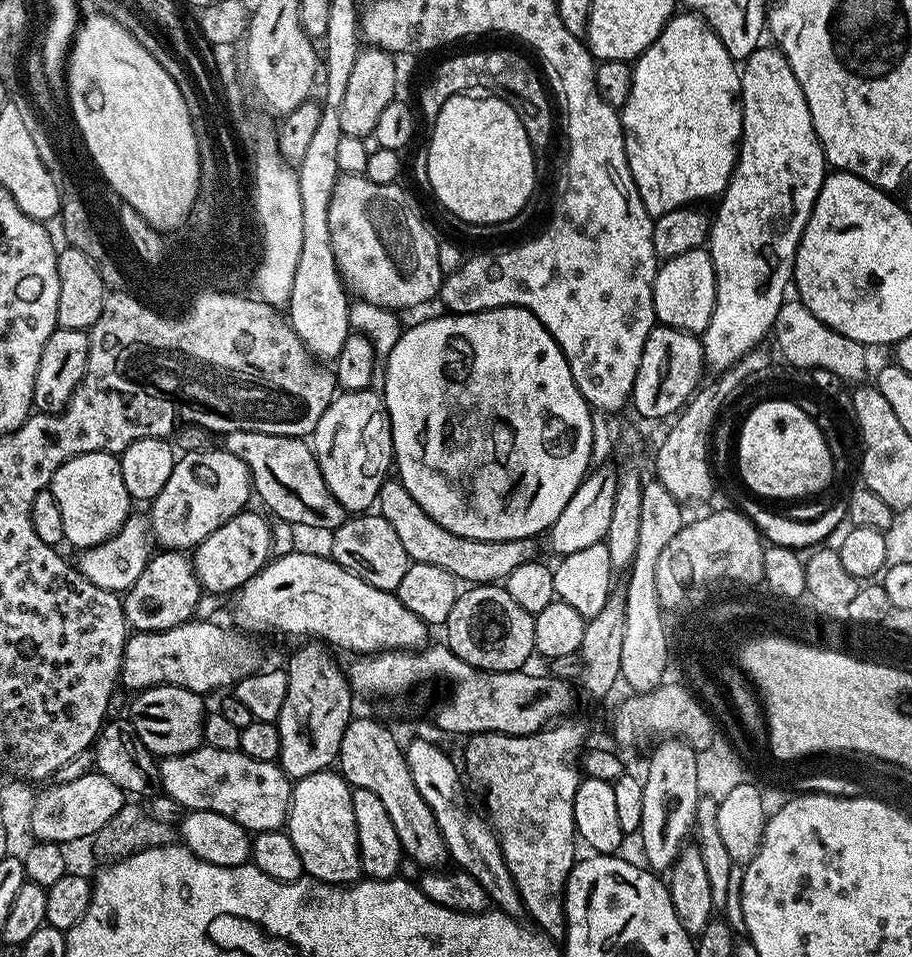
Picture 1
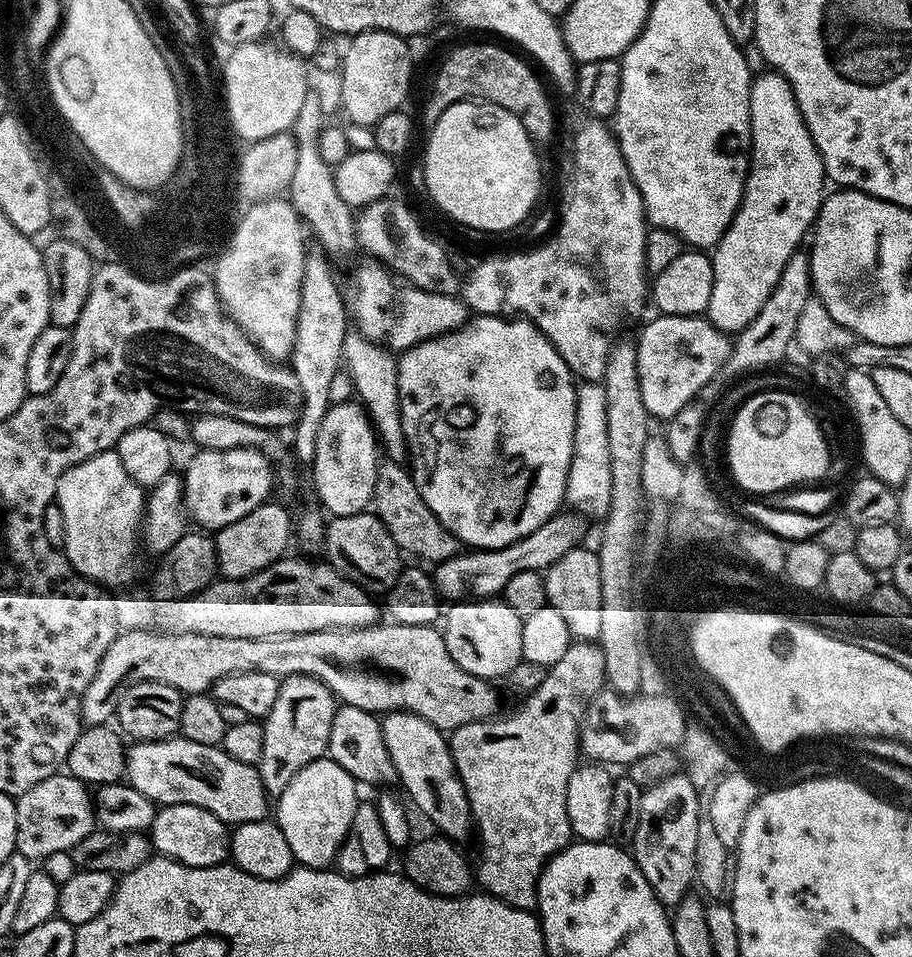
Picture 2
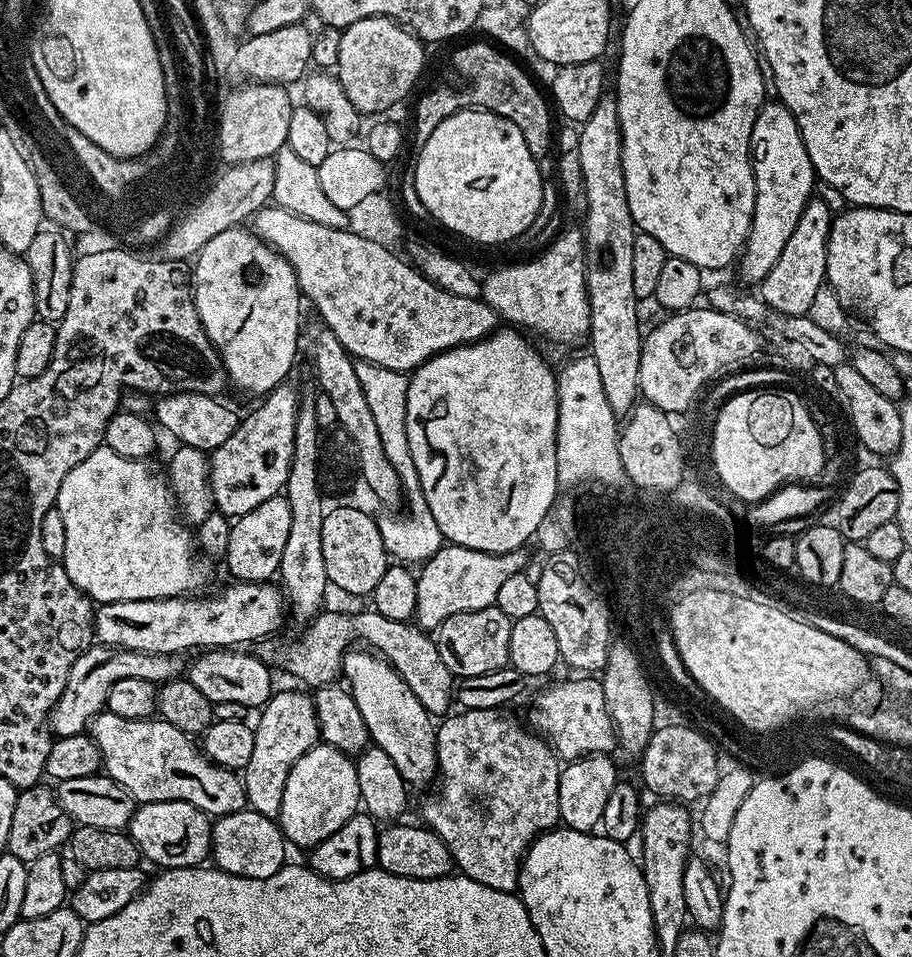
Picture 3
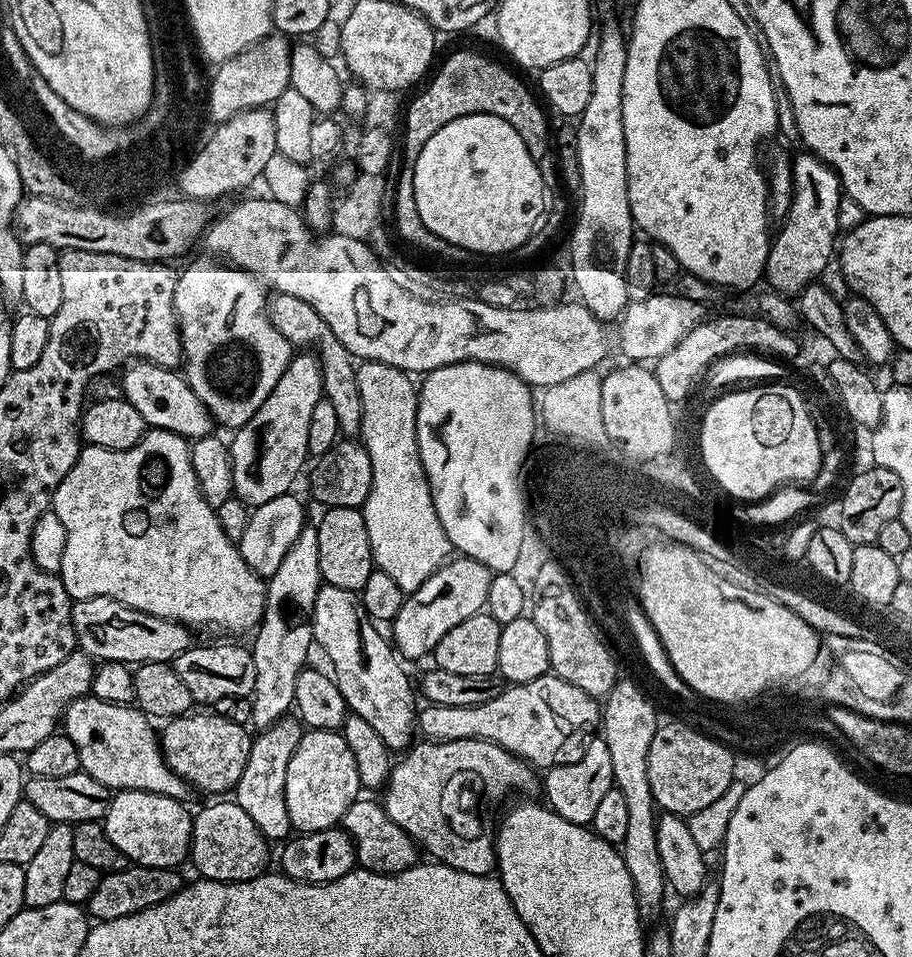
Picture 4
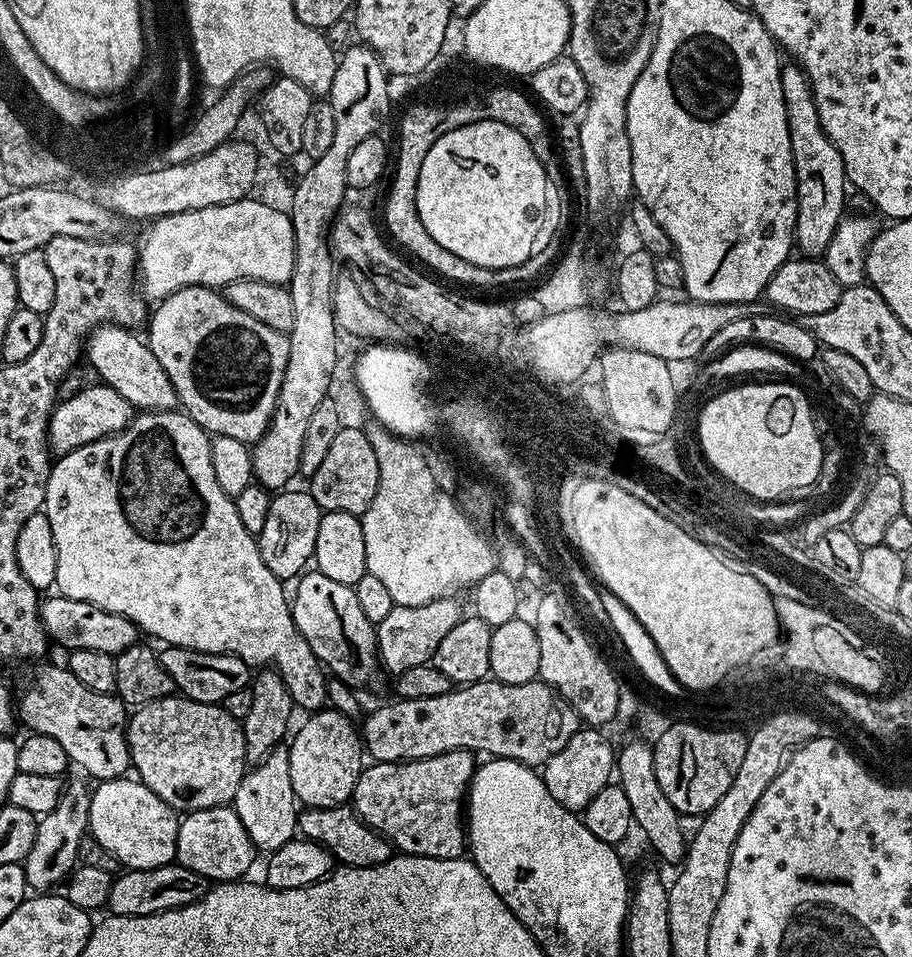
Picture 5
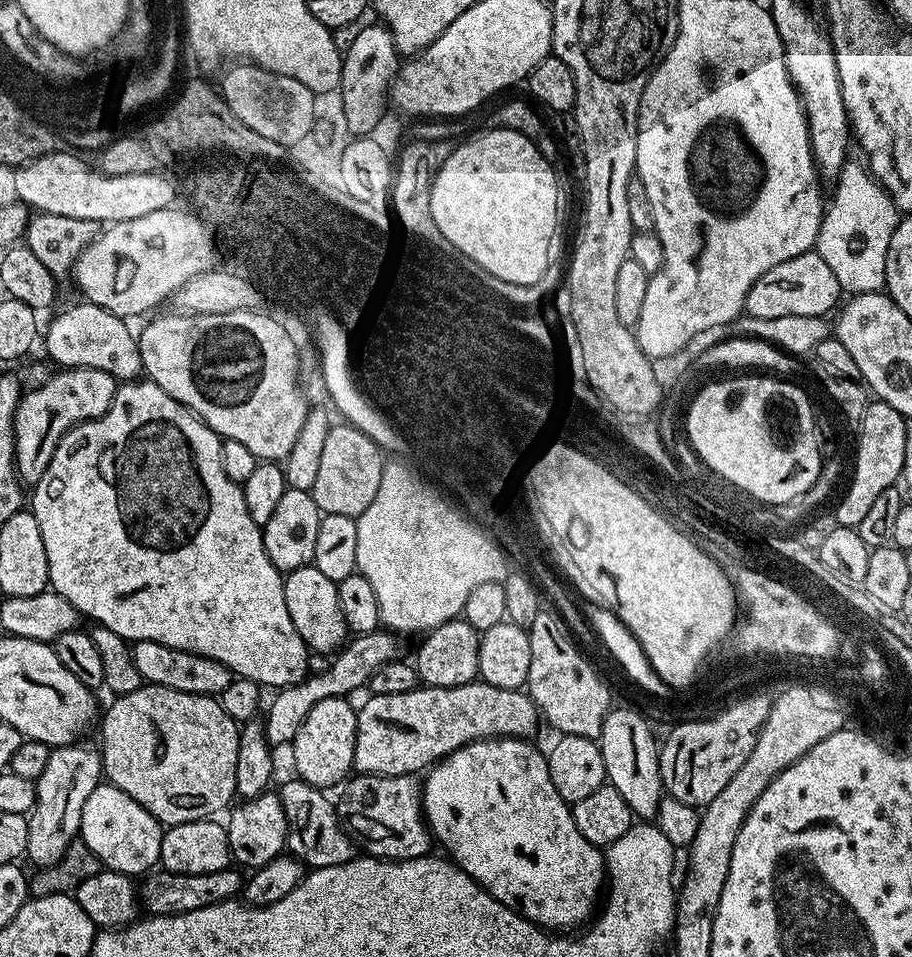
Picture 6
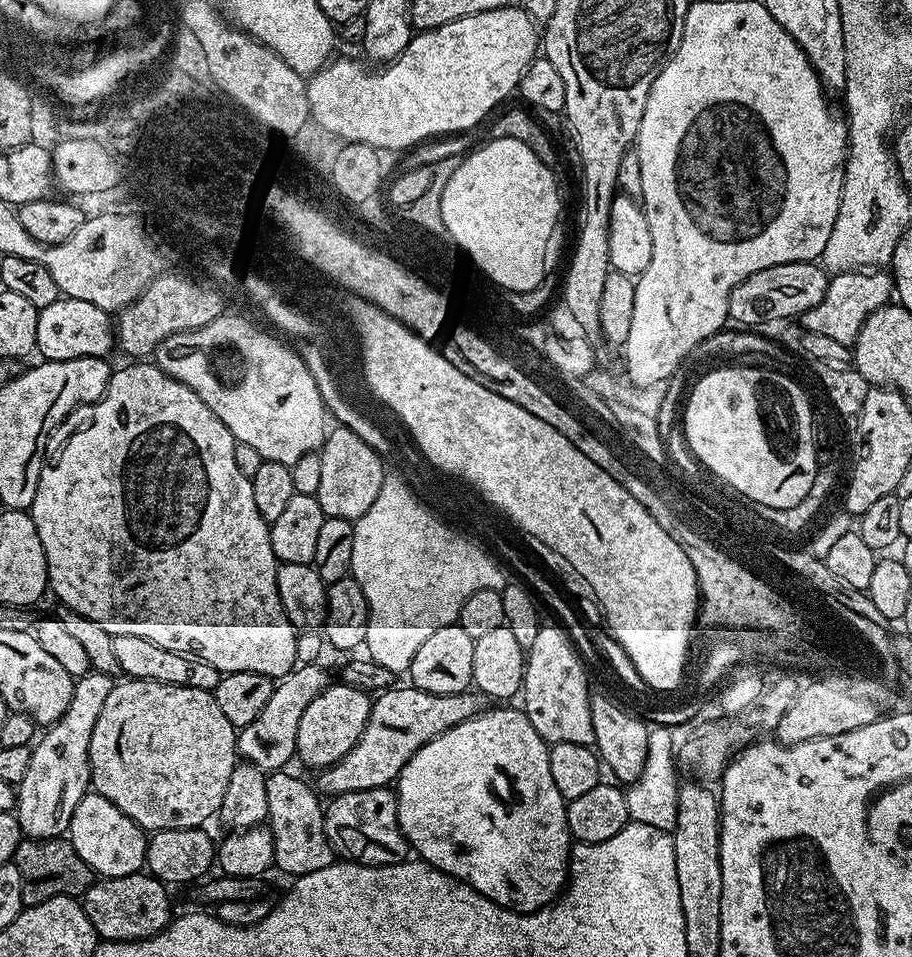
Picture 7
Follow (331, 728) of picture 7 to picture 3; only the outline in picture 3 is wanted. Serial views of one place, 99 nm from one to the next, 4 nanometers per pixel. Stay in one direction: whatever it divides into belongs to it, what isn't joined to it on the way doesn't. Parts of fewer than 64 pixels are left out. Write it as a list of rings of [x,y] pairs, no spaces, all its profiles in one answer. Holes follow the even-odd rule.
[[[318,742],[294,762],[294,770],[290,770],[290,778],[286,778],[278,823],[289,845],[297,844],[303,850],[311,850],[318,842],[330,838],[334,830],[346,826],[348,819],[357,815],[361,804],[353,757],[334,746]]]

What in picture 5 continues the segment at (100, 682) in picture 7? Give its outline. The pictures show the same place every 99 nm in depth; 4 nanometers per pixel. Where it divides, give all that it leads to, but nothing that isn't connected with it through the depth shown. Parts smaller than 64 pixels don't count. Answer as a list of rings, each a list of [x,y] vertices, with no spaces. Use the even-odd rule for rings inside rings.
[[[76,780],[65,787],[60,794],[60,800],[49,813],[41,815],[36,825],[34,846],[30,846],[30,854],[22,861],[26,882],[29,889],[36,894],[44,894],[55,884],[63,885],[71,876],[73,868],[77,867],[80,855],[80,844],[86,839],[88,832],[88,798],[89,785]]]

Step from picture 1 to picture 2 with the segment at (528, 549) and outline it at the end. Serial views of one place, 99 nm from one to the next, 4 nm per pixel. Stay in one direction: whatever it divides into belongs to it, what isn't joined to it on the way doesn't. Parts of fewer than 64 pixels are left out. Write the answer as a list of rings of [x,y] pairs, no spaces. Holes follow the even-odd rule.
[[[387,458],[379,461],[370,508],[382,522],[382,526],[386,526],[390,538],[394,538],[401,553],[421,556],[422,559],[429,560],[429,565],[435,566],[461,551],[462,544],[431,512],[412,480],[411,471],[403,463]]]

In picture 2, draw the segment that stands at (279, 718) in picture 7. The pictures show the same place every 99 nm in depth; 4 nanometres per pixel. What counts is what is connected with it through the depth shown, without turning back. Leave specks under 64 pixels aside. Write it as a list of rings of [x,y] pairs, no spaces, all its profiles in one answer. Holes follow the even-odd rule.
[[[561,511],[552,516],[544,524],[538,526],[525,537],[518,538],[512,545],[502,549],[464,550],[459,554],[444,560],[441,564],[435,565],[434,588],[445,601],[459,602],[473,598],[496,598],[503,593],[506,582],[514,578],[514,574],[523,572],[543,573],[562,554],[566,554],[571,548],[577,547],[584,536],[584,524],[575,511]]]

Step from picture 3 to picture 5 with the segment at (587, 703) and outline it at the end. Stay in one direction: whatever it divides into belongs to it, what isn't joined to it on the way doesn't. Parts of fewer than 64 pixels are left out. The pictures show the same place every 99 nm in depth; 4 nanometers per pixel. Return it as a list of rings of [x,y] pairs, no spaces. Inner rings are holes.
[[[491,678],[480,680],[477,684],[465,684],[453,687],[451,692],[437,697],[414,698],[413,700],[393,699],[393,704],[384,704],[376,708],[362,724],[362,744],[376,762],[394,762],[395,760],[421,760],[450,750],[466,750],[473,754],[488,752],[489,757],[501,760],[517,760],[523,764],[543,766],[558,750],[570,742],[575,732],[582,727],[580,716],[568,705],[563,696],[552,691],[539,679],[525,684],[504,684]]]

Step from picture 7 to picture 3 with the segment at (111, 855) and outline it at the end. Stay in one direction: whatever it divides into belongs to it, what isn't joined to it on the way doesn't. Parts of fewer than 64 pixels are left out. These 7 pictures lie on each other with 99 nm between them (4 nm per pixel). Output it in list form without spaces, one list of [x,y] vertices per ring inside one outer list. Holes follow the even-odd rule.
[[[167,800],[153,804],[140,804],[134,812],[127,831],[138,846],[145,861],[157,864],[157,869],[194,868],[203,865],[212,851],[213,821],[190,802]]]

